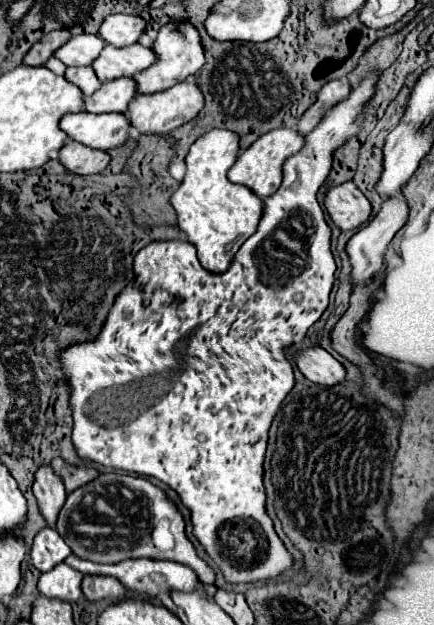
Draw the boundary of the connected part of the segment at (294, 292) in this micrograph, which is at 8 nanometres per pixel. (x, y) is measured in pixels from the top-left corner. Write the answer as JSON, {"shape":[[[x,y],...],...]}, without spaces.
{"shape":[[[370,70],[368,74],[364,74],[364,78],[360,80],[360,84],[356,88],[350,90],[348,98],[334,104],[332,108],[326,110],[324,118],[320,120],[318,128],[312,130],[306,138],[304,138],[304,148],[302,152],[298,152],[296,156],[290,156],[284,162],[284,180],[282,186],[278,188],[276,194],[272,194],[270,198],[264,200],[264,214],[262,220],[258,224],[258,230],[240,246],[238,254],[234,256],[232,266],[228,268],[228,274],[210,274],[206,272],[198,258],[196,258],[196,248],[188,242],[178,242],[178,240],[170,240],[170,242],[152,242],[146,248],[142,248],[136,258],[134,258],[134,282],[130,286],[124,288],[124,292],[116,298],[116,304],[108,316],[108,322],[98,338],[98,342],[86,342],[86,344],[76,344],[70,346],[68,350],[62,352],[60,362],[64,368],[64,374],[68,378],[68,382],[72,384],[72,394],[70,394],[70,406],[74,412],[74,430],[72,430],[72,442],[78,450],[78,454],[86,460],[98,462],[102,466],[110,466],[110,468],[118,468],[118,470],[126,470],[126,472],[136,472],[136,474],[144,474],[144,476],[152,476],[158,478],[160,482],[168,484],[170,488],[174,488],[182,502],[188,506],[190,514],[192,514],[192,526],[194,526],[194,536],[200,540],[200,544],[206,548],[210,546],[218,546],[218,528],[224,522],[234,522],[236,518],[246,520],[252,518],[256,524],[268,524],[268,550],[266,550],[266,560],[256,560],[252,564],[252,572],[256,572],[256,576],[252,576],[252,580],[248,582],[256,582],[256,580],[268,580],[278,576],[284,568],[288,568],[288,552],[282,544],[282,540],[276,536],[274,528],[272,528],[272,520],[268,518],[266,510],[264,510],[264,486],[262,486],[262,462],[264,462],[264,454],[266,454],[266,442],[268,442],[268,428],[274,420],[274,414],[278,412],[282,400],[286,398],[286,394],[292,390],[294,386],[294,372],[290,362],[284,358],[284,346],[294,344],[294,340],[302,340],[306,330],[322,316],[322,312],[328,306],[328,298],[330,298],[330,290],[334,286],[334,272],[336,272],[336,262],[330,250],[330,228],[324,220],[322,208],[316,200],[316,192],[318,188],[324,184],[324,180],[328,178],[328,172],[332,170],[332,156],[334,152],[344,146],[348,140],[352,140],[364,122],[364,106],[366,102],[372,100],[374,96],[374,88],[376,82],[380,78],[380,70]]]}

